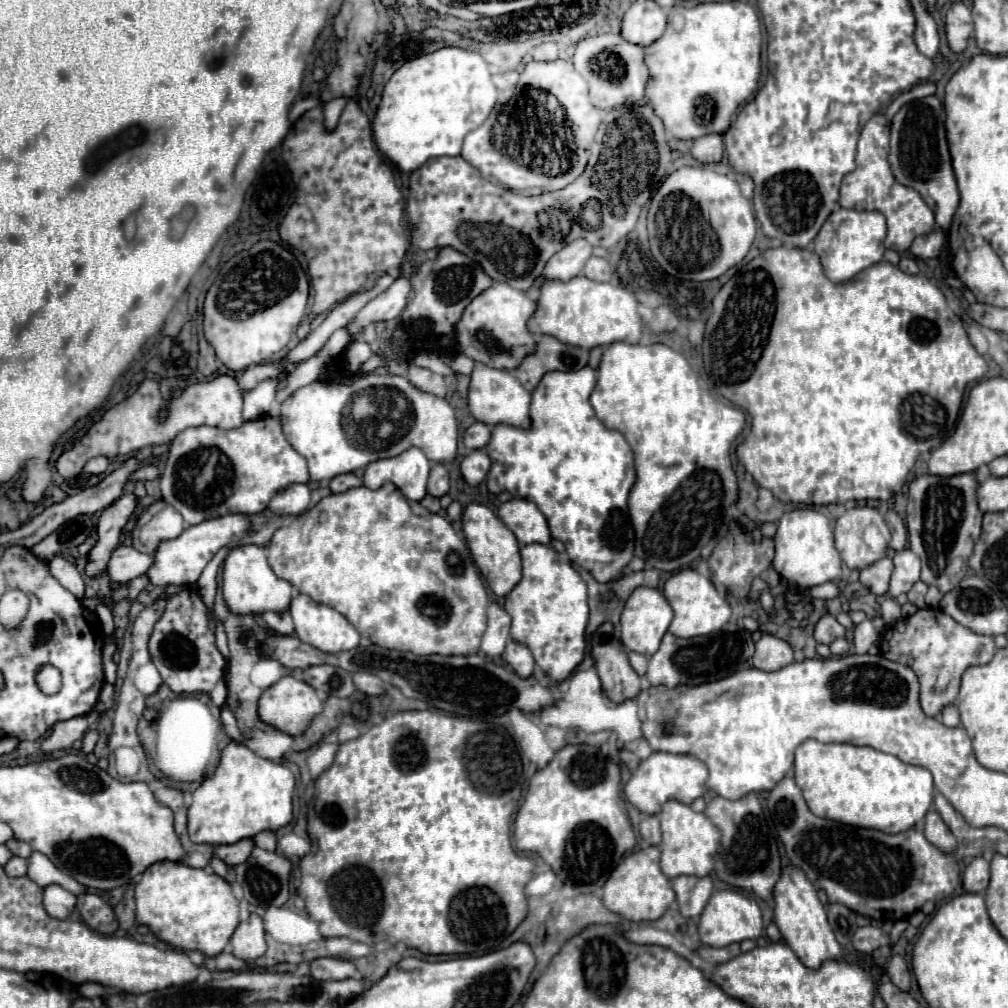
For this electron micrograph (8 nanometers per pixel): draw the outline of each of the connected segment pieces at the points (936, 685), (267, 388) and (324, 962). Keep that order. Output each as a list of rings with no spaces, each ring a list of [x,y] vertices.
[[[918,609],[914,615],[900,619],[882,633],[882,655],[890,661],[908,665],[920,681],[920,705],[926,715],[934,717],[942,707],[952,705],[958,697],[960,677],[972,665],[986,665],[996,653],[992,637],[972,633],[956,623],[942,609]]]
[[[268,379],[262,381],[256,389],[244,393],[244,421],[260,419],[270,411],[276,395],[276,385],[276,379]]]
[[[320,957],[314,959],[310,965],[310,975],[316,977],[318,981],[328,981],[328,979],[348,979],[356,975],[356,967],[352,961],[342,961],[334,957]]]

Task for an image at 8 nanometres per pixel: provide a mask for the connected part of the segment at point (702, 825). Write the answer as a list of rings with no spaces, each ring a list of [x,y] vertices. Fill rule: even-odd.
[[[666,801],[664,809],[658,813],[662,825],[662,841],[660,841],[660,867],[668,877],[678,875],[710,875],[714,869],[714,855],[720,845],[720,831],[704,813],[692,811],[690,805],[680,801]]]

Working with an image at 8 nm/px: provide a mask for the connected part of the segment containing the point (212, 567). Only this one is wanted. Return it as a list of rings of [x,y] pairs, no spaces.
[[[230,545],[220,549],[220,553],[216,553],[216,557],[212,557],[212,561],[206,565],[206,569],[202,571],[202,575],[198,579],[200,597],[202,597],[204,605],[208,605],[208,613],[212,613],[212,617],[214,617],[212,605],[214,605],[214,595],[216,595],[216,571],[228,553],[230,553]]]

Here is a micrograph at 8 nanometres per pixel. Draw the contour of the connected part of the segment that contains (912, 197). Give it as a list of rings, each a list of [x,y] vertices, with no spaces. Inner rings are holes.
[[[876,113],[862,129],[856,153],[856,169],[842,179],[840,205],[844,209],[874,209],[884,213],[888,221],[888,237],[884,245],[898,253],[906,253],[910,243],[918,235],[932,233],[932,229],[936,229],[936,221],[932,209],[914,189],[896,183],[888,165],[888,149],[890,149],[888,139],[890,139],[890,125],[882,113]]]

